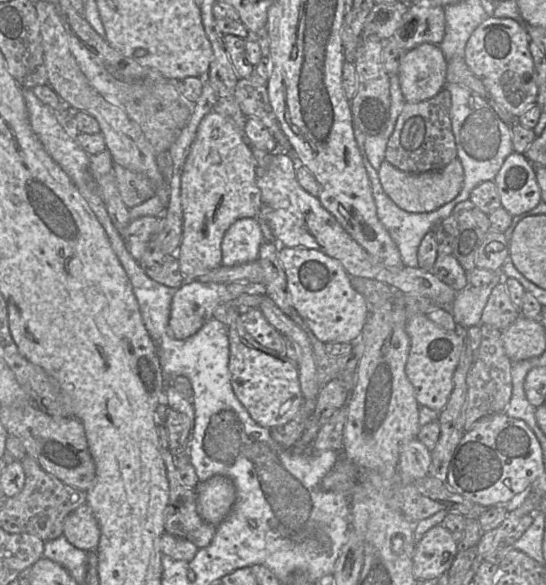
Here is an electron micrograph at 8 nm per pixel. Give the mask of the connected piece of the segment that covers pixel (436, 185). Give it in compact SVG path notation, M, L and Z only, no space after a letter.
M458 159L444 168L423 174L411 174L384 161L378 169L378 177L386 195L402 210L411 213L428 213L454 200L464 183L464 169Z

